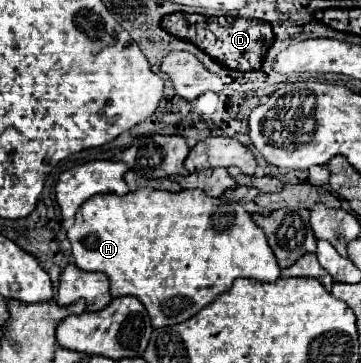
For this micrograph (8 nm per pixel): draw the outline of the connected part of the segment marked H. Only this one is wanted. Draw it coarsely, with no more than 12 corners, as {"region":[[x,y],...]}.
{"region":[[140,188],[84,202],[74,262],[174,326],[236,278],[274,282],[228,198]]}

